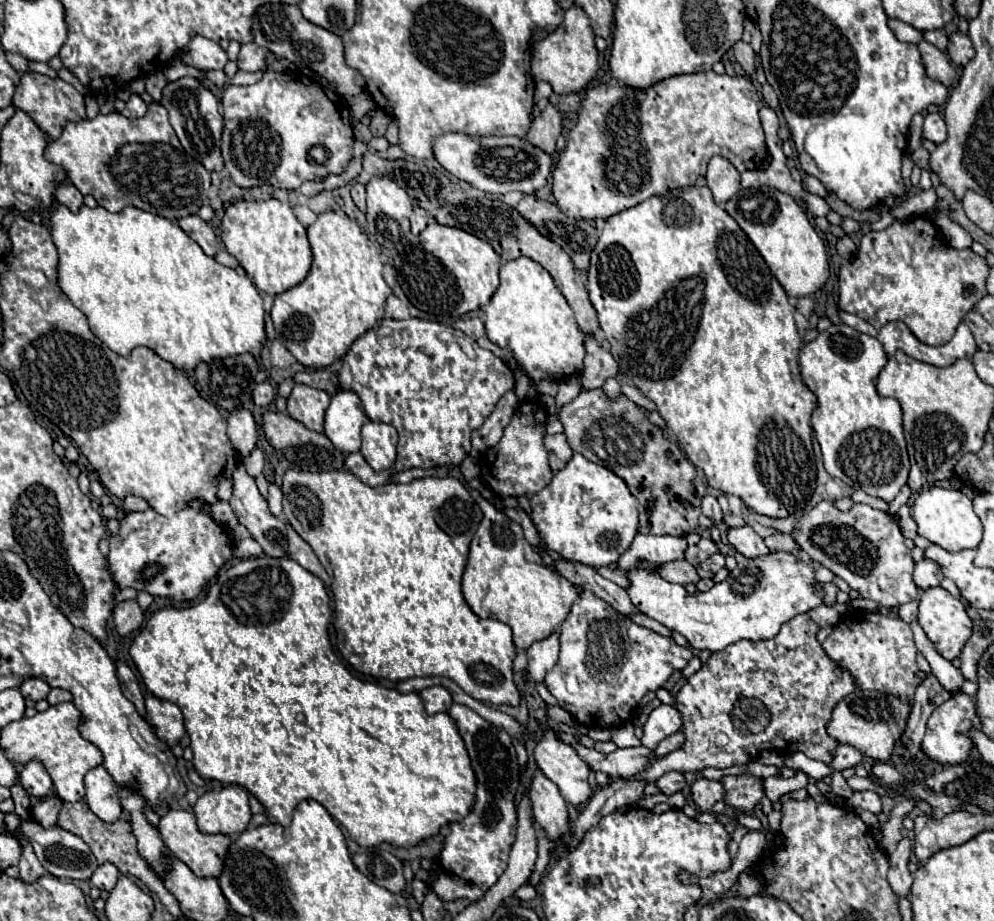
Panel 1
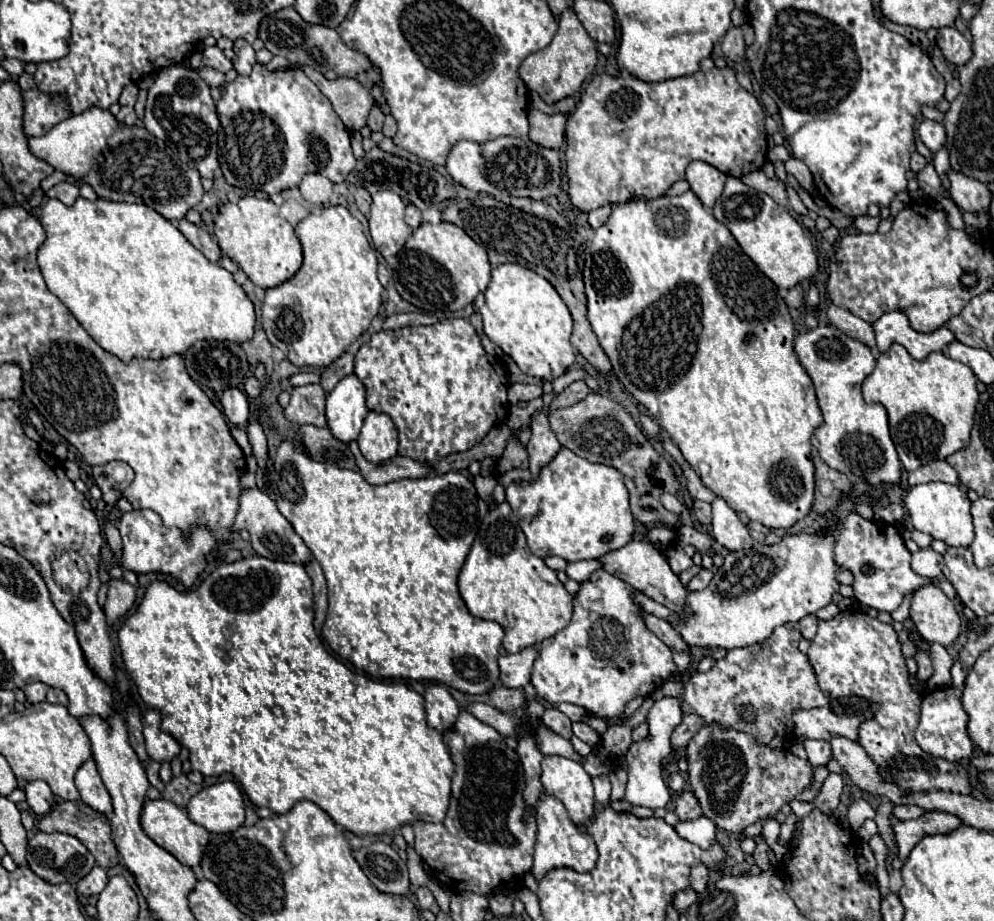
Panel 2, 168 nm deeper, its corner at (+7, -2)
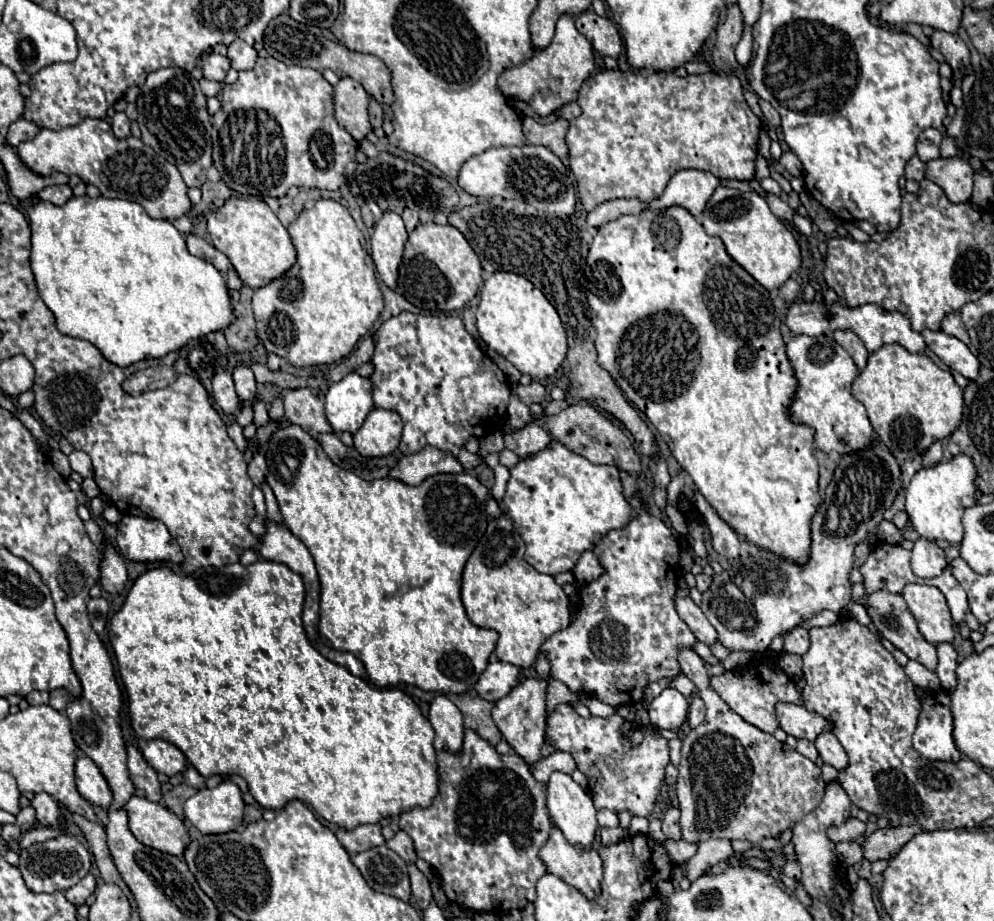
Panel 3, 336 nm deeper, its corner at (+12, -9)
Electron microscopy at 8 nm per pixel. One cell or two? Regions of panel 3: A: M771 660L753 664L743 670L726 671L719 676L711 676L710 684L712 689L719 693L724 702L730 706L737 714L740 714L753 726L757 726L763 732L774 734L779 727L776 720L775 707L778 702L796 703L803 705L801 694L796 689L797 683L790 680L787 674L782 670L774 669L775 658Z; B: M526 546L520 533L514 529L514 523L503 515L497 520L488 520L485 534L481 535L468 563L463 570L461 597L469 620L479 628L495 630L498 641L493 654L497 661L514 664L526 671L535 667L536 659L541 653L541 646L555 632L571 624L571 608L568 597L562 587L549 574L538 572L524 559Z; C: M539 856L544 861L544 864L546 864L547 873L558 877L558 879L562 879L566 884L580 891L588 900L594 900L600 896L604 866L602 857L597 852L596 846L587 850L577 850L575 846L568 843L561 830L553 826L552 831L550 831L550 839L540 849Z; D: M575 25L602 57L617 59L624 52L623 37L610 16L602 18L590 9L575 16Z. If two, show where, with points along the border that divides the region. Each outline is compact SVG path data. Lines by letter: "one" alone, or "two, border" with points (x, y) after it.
A: one
B: one
C: one
D: one

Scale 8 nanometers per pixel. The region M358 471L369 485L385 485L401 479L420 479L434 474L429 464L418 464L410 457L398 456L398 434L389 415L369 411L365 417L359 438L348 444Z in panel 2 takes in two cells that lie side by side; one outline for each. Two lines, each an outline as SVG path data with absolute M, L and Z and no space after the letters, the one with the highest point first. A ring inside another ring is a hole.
M369 411L356 439L364 460L380 464L398 456L398 434L389 415Z
M356 441L349 443L348 447L355 459L359 473L369 485L385 485L386 483L401 481L401 479L420 479L434 474L432 466L418 464L410 457L397 456L384 463L374 464L364 460Z

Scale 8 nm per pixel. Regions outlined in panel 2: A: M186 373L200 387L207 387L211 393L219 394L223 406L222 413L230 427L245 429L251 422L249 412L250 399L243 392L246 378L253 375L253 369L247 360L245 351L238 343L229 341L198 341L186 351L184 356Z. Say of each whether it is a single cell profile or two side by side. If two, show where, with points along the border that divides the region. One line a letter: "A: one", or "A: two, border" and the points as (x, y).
A: two, border (242, 390), (237, 387), (228, 387), (219, 395)

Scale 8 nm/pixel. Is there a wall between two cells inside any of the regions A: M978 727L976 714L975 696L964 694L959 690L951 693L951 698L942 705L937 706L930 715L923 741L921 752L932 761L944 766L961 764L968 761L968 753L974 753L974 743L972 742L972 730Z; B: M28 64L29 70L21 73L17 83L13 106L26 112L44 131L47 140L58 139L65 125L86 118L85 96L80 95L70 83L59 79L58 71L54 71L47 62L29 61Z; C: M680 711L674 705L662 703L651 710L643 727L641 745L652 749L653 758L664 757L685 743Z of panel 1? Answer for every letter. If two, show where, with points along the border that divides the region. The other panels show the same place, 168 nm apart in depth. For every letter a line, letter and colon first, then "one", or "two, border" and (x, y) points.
A: one
B: two, border (29, 70), (37, 71), (51, 78), (57, 78)
C: two, border (681, 730), (668, 735), (652, 749)

